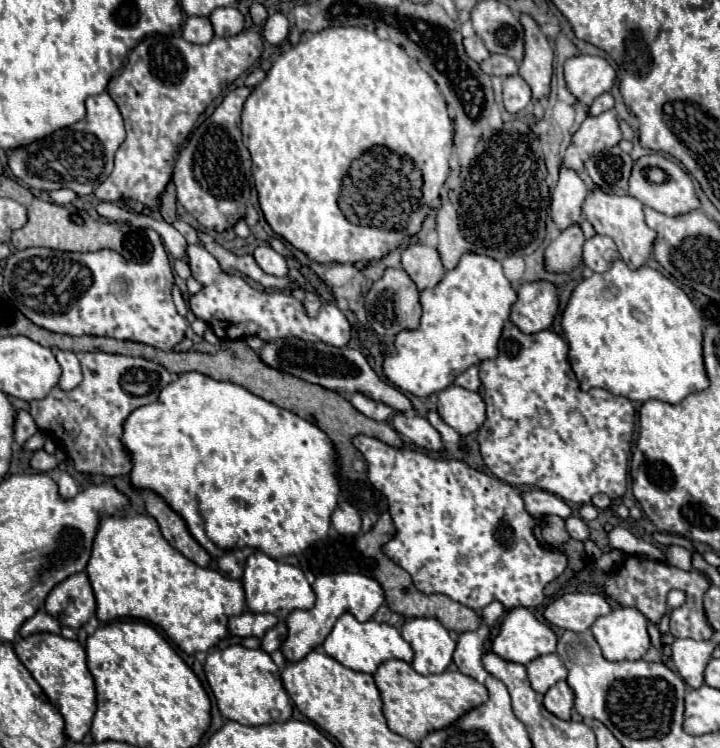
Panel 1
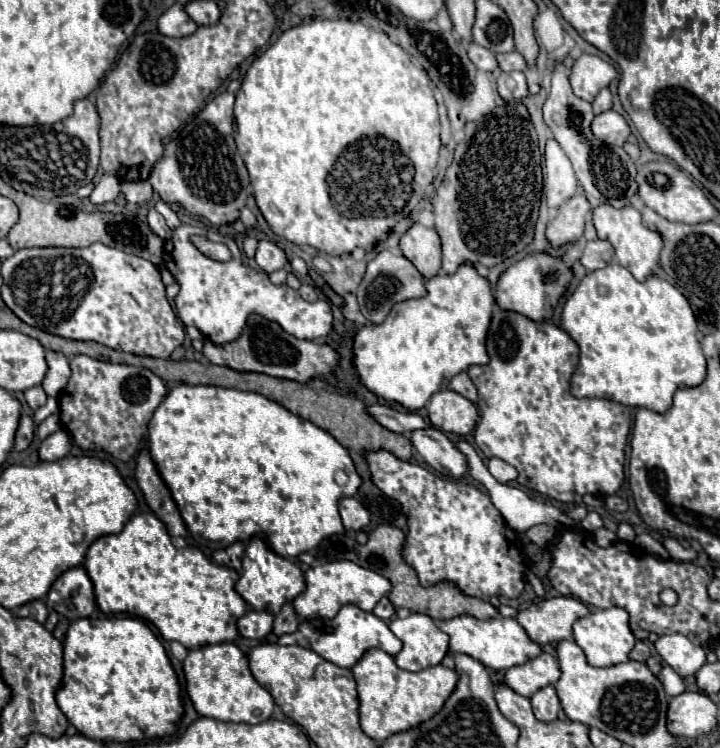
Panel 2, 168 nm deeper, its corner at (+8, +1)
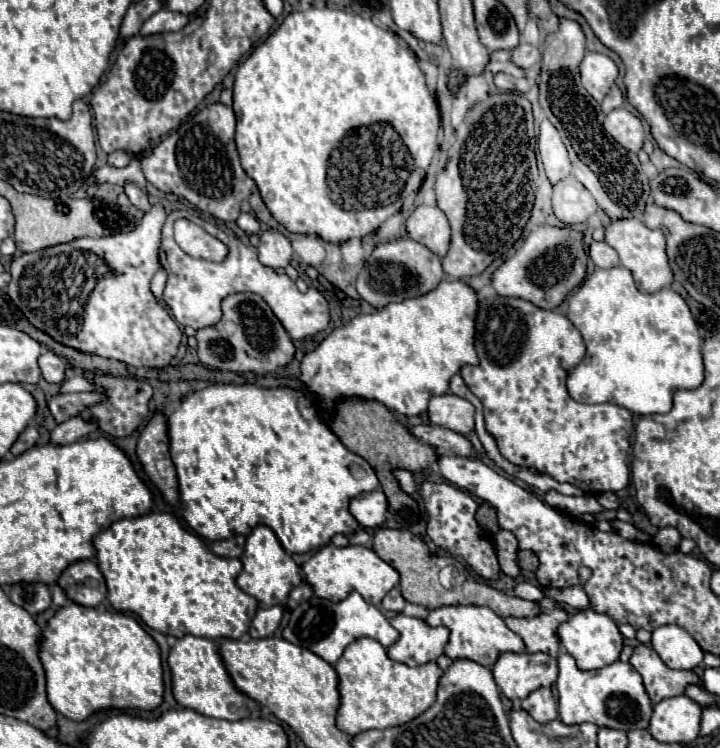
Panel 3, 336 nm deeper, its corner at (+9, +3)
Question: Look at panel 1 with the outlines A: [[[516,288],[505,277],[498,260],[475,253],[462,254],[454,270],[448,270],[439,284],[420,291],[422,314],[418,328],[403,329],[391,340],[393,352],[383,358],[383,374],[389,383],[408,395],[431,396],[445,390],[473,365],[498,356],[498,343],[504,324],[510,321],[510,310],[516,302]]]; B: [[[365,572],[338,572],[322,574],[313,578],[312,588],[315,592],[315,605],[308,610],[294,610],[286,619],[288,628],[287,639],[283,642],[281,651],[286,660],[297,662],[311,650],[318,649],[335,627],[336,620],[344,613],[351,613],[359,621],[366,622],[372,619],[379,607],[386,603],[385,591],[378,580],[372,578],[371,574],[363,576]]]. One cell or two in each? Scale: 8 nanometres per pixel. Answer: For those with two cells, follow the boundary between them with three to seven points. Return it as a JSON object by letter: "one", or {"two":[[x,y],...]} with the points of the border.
{"A":"one","B":"one"}

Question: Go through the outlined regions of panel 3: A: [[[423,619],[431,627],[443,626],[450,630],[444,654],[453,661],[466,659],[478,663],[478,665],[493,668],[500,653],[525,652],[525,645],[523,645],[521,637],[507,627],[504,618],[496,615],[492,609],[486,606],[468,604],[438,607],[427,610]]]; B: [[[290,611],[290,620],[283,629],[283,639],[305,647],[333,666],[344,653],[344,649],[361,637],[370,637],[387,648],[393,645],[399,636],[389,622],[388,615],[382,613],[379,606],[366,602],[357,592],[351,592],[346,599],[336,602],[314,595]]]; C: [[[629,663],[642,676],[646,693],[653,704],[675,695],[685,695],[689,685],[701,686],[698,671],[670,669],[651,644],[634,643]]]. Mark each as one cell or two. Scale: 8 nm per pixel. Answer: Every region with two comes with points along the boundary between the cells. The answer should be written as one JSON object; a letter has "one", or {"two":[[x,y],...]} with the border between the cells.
{"A":"one","B":"one","C":"one"}

